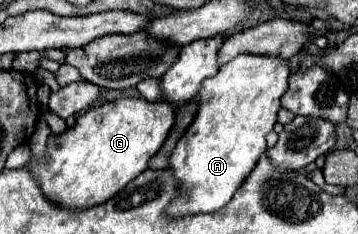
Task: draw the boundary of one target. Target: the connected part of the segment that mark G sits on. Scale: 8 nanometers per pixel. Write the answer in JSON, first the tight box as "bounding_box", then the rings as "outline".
{"bounding_box":[30,98,174,210],"outline":[[[118,98],[114,102],[106,102],[102,106],[90,108],[82,114],[72,128],[62,134],[48,136],[48,163],[32,162],[30,172],[40,182],[44,196],[70,210],[86,210],[98,204],[104,204],[112,196],[116,196],[130,180],[134,180],[140,172],[148,168],[148,160],[158,152],[164,144],[170,128],[174,124],[174,108],[166,102],[148,102],[144,98]]]}

